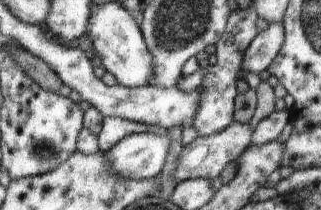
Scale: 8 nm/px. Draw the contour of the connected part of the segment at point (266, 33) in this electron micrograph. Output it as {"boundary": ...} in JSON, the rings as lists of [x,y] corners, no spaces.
{"boundary":[[[282,21],[268,24],[266,30],[257,33],[257,37],[253,39],[252,45],[242,62],[245,71],[254,73],[262,73],[268,70],[270,63],[278,55],[285,38],[284,25]]]}

